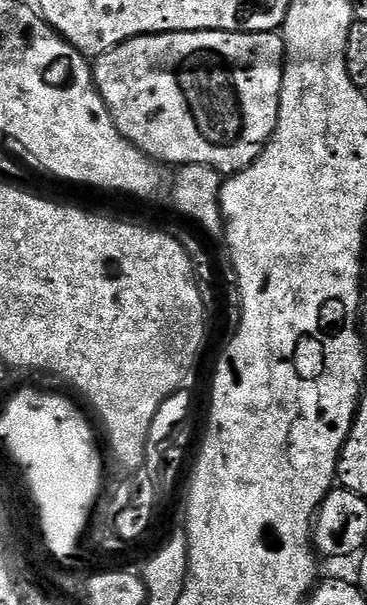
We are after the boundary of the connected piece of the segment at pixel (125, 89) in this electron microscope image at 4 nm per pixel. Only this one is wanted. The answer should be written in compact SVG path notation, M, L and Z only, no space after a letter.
M189 31L188 33L147 33L143 37L130 37L114 45L100 57L94 58L95 86L123 138L137 147L148 159L164 166L204 165L213 167L221 175L239 173L259 158L277 127L277 115L283 86L283 38L274 33L230 33L229 31Z

